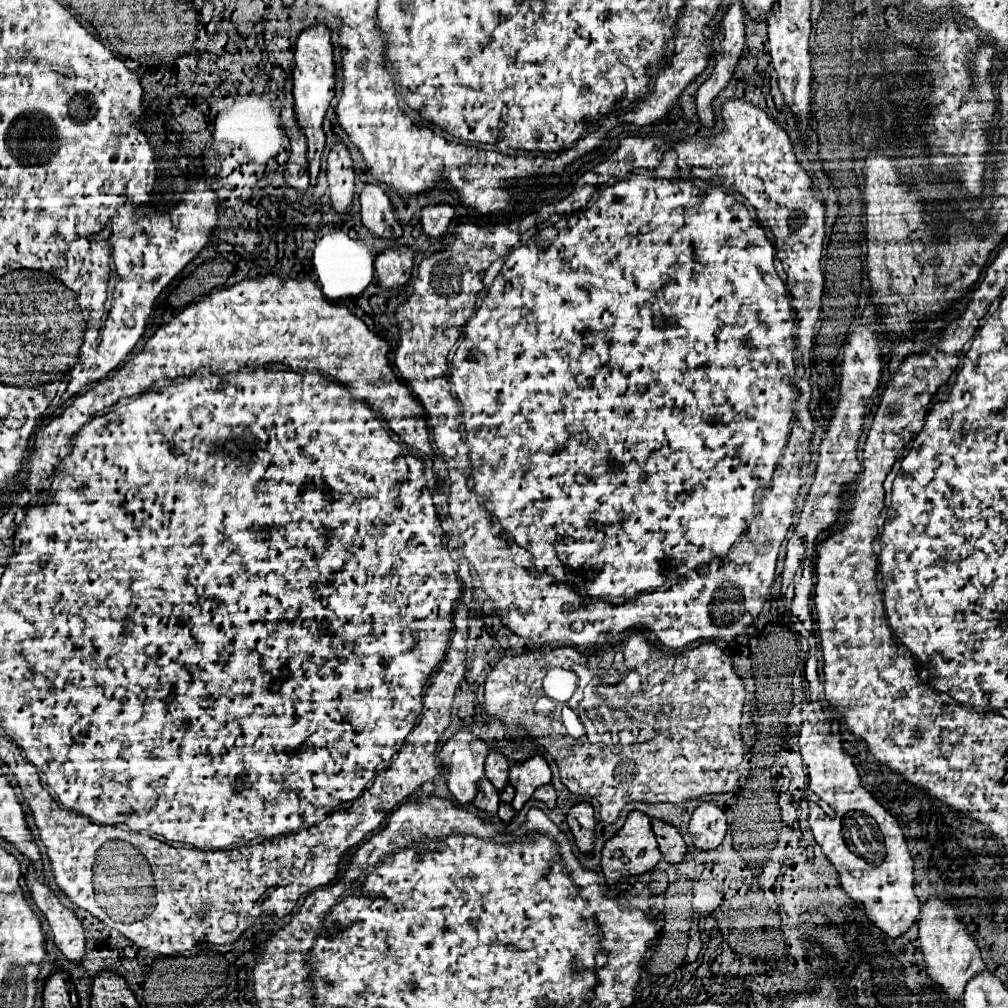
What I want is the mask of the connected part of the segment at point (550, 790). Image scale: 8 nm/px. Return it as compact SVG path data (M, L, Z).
M546 785L546 787L540 787L534 795L532 795L534 801L542 801L548 809L554 809L556 807L556 791L552 785Z

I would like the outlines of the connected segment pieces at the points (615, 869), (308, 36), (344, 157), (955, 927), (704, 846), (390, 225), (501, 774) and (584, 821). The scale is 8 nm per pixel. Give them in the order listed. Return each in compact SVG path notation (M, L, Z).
M632 811L628 813L628 819L624 823L624 827L618 831L616 837L612 837L610 841L606 841L604 849L602 849L602 873L606 877L606 885L610 889L614 889L620 879L632 877L632 875L642 875L646 871L650 871L652 867L656 867L656 863L660 861L660 849L654 837L654 831L650 827L650 819L640 813L640 811Z
M316 25L306 29L296 43L296 65L294 65L294 73L292 73L292 83L294 83L294 111L296 111L296 119L298 125L302 127L302 131L306 133L308 139L308 161L310 161L310 185L316 185L316 177L318 177L318 167L312 165L312 161L320 161L320 155L324 151L324 129L322 129L322 121L326 115L326 109L334 97L334 89L336 89L336 81L334 81L334 53L332 53L332 45L330 45L330 31L326 25Z
M338 143L332 147L328 155L328 185L330 185L330 201L336 213L344 215L352 207L354 199L354 167L348 149Z
M930 899L922 907L918 925L920 925L920 941L926 961L926 973L930 975L930 979L934 979L936 985L942 987L942 991L952 1001L962 1001L962 991L966 989L966 983L974 975L986 971L986 965L980 959L980 949L974 937L956 919L956 909L946 899Z
M702 803L690 819L688 833L692 837L694 847L702 851L710 851L722 843L726 829L728 823L724 811L716 803Z
M366 185L360 193L362 223L374 237L398 239L402 237L402 227L394 217L392 203L388 195L378 185Z
M490 749L488 757L486 757L486 779L500 793L508 785L508 771L510 771L510 765L504 759L504 755L500 751L496 751L496 749Z
M578 803L570 809L568 813L568 825L570 831L576 839L576 845L582 853L592 853L594 849L594 827L596 827L596 819L594 819L594 809L590 803Z

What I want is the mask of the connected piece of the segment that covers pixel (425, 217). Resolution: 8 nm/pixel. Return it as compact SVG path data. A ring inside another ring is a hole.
M428 205L422 209L422 229L428 237L440 239L448 235L448 225L454 219L454 207L452 205Z

